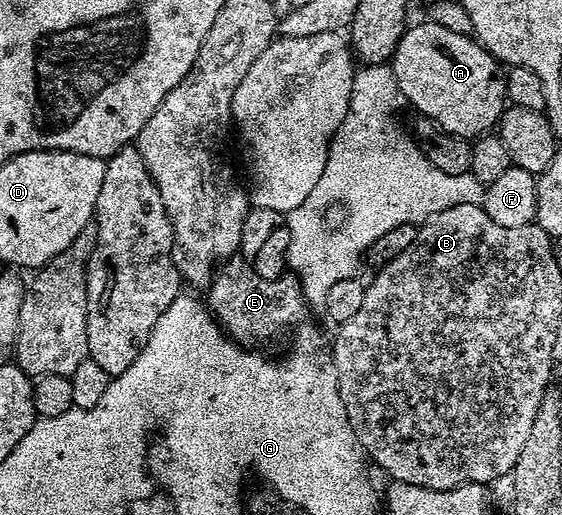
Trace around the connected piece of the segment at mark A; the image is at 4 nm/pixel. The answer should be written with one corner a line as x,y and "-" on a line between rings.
419,22
408,25
395,54
389,61
393,76
397,76
400,95
422,117
433,120
445,132
459,138
474,140
481,134
494,131
503,115
507,100
507,79
499,59
489,53
470,33
462,34
451,26
439,22

